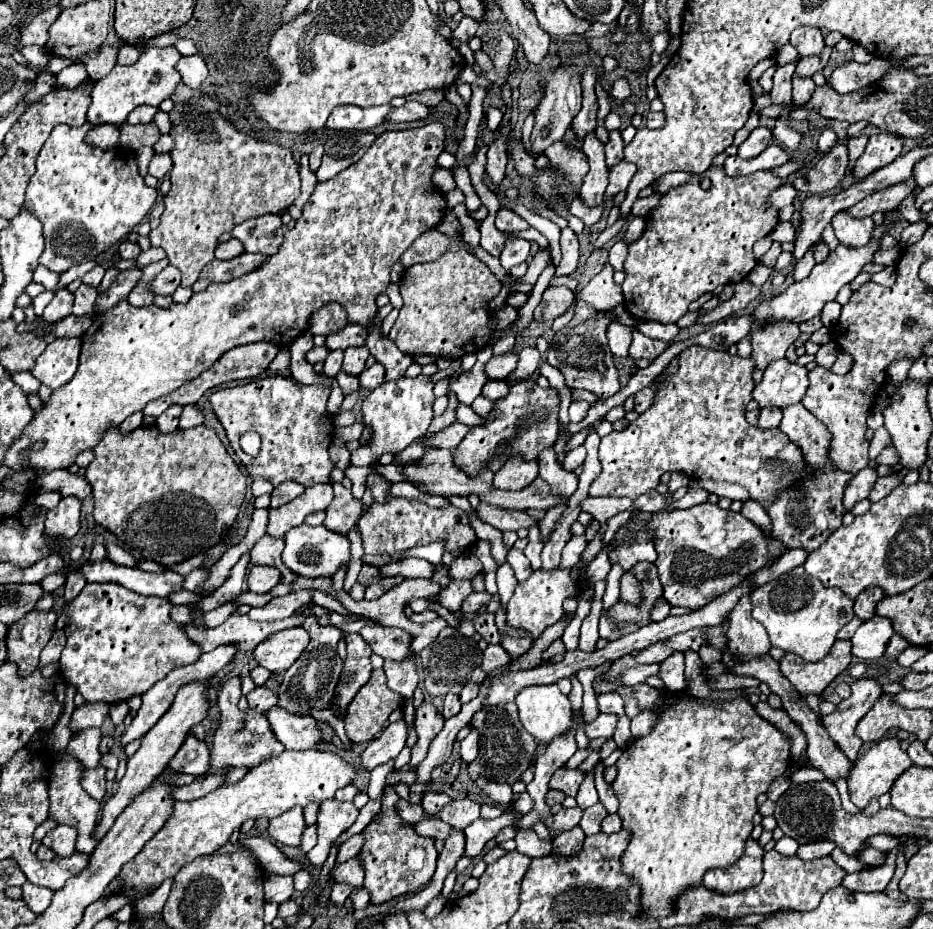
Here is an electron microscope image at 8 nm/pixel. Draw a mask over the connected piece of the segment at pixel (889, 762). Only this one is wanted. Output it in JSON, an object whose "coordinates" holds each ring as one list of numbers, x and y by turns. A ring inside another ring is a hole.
{"coordinates":[[884,738,874,748,870,748,864,756,856,758,854,768,850,770,850,778,848,778,848,790,850,790,852,802,860,810,864,810,872,800,878,800,882,794,886,794,890,790,890,786,894,784,894,780,902,772,906,772,910,766,914,766,914,762,910,760,908,752,904,752,900,748,900,740,898,738]]}

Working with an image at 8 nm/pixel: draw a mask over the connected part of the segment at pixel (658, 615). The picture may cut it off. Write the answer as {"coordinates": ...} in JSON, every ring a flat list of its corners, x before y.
{"coordinates":[[664,597,660,598,651,612,652,621,662,621,670,614,670,604,665,601]]}

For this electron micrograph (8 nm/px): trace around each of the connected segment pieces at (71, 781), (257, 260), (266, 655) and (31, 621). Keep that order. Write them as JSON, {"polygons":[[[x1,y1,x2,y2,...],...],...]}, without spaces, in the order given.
{"polygons":[[[74,756,56,758,56,762,52,766,52,776,50,776,50,814,48,816,54,816,54,820,58,824,68,824,78,830,78,844,76,844,78,852,92,852,96,848,92,830,96,826,100,802,92,800,86,794,86,790,82,788,82,782,80,782,82,774,84,774,84,766,78,758,74,758]],[[242,252,240,256,236,256,232,260,212,260,208,266,204,266,204,270,200,272,200,278,194,282,192,290,202,292,212,282,228,282,234,278,240,278,240,276,252,272,254,268,258,268,262,262,264,262,262,254,248,254,248,252]],[[302,626,288,628,260,642,260,646,254,650,254,658,270,672,288,670,304,652,309,641,309,634]],[[32,610,22,620,8,628,8,660,18,664,20,674,32,674,38,666,38,656,48,644,56,628,56,612]]]}

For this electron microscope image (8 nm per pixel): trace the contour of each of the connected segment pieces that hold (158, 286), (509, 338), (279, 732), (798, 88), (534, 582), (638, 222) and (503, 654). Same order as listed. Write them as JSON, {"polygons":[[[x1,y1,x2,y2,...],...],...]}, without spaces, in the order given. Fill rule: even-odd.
{"polygons":[[[166,266,154,280,152,292,154,294,174,294,174,290,180,286,180,270,174,266]],[[506,334,501,337,493,346,493,355,499,356,512,353,515,345,516,336,514,334]],[[270,708,266,712,266,718,276,734,276,738,286,746,286,750,312,750,312,748,324,748,322,732,318,730,316,718,312,716,296,716,286,712,284,708]],[[794,78,794,88,792,88,792,104,804,106,808,102,808,98,814,94,816,84,812,82,812,78]],[[554,568,554,570,536,570,526,582,518,584,514,596,508,602,508,624,532,632,532,638,538,638,550,624,554,624,562,616,562,602,568,596,578,596,580,588,570,580,570,570]],[[638,216,633,217,630,221,630,224,628,225,623,240,627,244,632,244,632,242,638,240,638,238,642,235,642,232,644,232,645,223,645,218]],[[500,644,488,646,488,648,484,650,482,668,484,668,486,674,490,674,490,672,494,672,494,670,498,670,498,668,510,664,510,662,512,662,512,656,510,656,510,654,504,650,504,646,500,646]]]}

